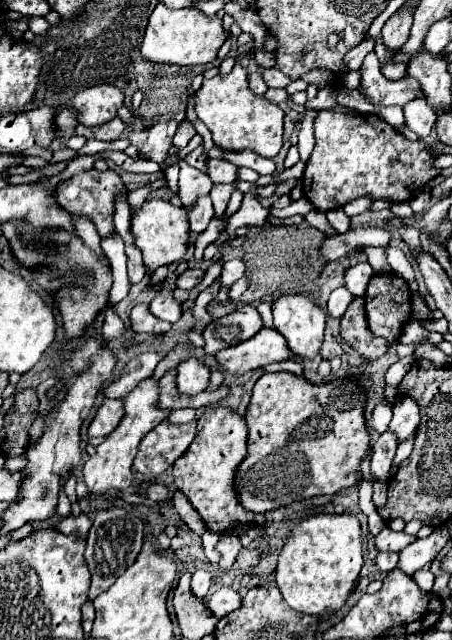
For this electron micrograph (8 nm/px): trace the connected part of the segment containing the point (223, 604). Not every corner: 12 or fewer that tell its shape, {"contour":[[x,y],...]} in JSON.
{"contour":[[232,587],[210,595],[206,605],[220,619],[240,605]]}

